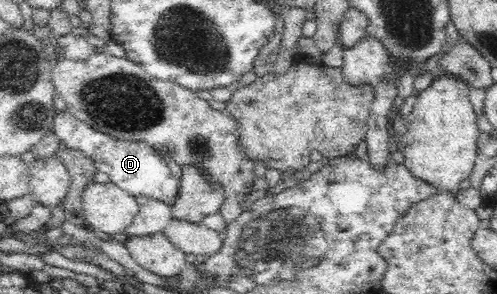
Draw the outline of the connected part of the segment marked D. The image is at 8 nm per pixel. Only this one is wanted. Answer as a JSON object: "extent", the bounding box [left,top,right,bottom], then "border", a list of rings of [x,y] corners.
{"extent":[53,111,179,208],"border":[[[68,111],[55,113],[53,132],[64,147],[84,153],[98,171],[108,174],[110,183],[119,186],[133,197],[152,198],[170,205],[170,208],[174,204],[178,196],[179,179],[172,175],[172,170],[166,163],[167,160],[156,151],[156,148],[149,146],[146,142],[117,140],[82,123]]]}

